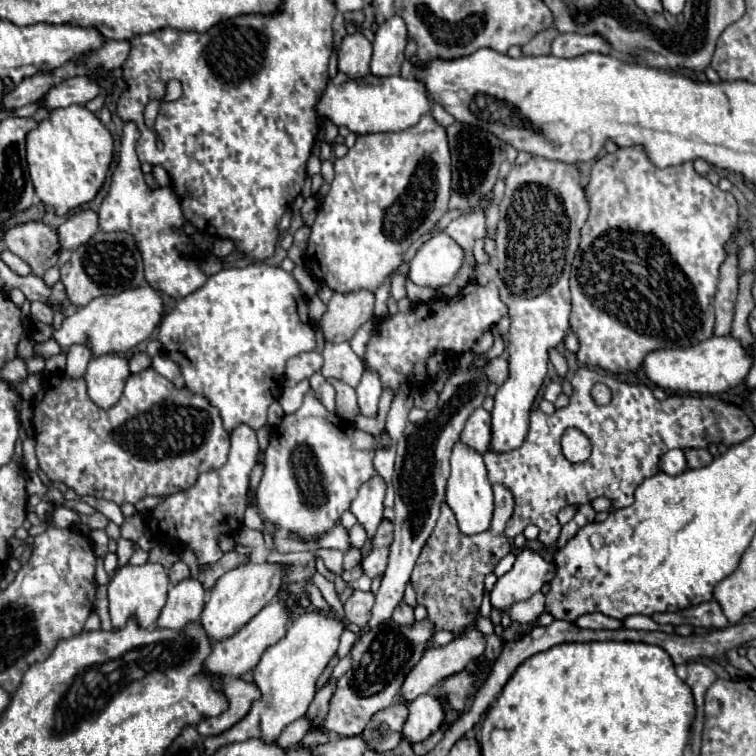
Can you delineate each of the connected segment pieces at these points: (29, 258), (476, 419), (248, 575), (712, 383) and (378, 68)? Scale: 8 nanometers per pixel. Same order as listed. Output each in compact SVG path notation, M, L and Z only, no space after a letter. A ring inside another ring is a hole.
M28 222L8 228L4 232L4 242L10 252L28 262L34 276L44 276L48 268L56 266L60 254L56 230L42 222Z
M478 408L470 414L470 418L460 434L460 442L470 446L472 450L476 450L478 454L484 454L490 444L490 434L492 434L490 412L486 412L484 408Z
M262 562L254 566L238 566L230 572L226 572L214 588L208 594L208 600L204 604L200 624L210 640L224 640L232 634L236 634L246 622L250 622L272 598L278 596L280 586L282 586L282 576L284 570L278 564Z
M712 336L696 346L680 350L656 350L646 356L640 370L658 384L660 388L680 390L680 392L698 392L698 394L720 394L730 388L736 388L744 382L750 366L754 362L752 350L744 348L734 336Z
M390 18L384 22L372 42L372 62L370 62L370 74L374 76L398 76L400 66L404 62L404 50L406 50L406 30L402 18Z

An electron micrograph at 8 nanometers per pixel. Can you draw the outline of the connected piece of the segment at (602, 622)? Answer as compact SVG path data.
M600 612L584 614L584 616L580 616L574 624L576 624L578 628L590 628L590 630L616 630L616 628L622 626L620 620L610 618L610 616L604 616L604 614L600 614Z

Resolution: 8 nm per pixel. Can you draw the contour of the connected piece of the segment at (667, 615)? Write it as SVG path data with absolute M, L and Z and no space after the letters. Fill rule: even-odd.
M716 600L698 604L698 606L690 606L686 610L680 612L662 612L662 614L654 614L652 616L654 622L658 624L692 624L694 628L726 628L728 620L720 610L720 604Z

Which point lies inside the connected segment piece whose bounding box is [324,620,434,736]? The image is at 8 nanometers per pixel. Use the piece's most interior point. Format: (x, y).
(383, 656)

